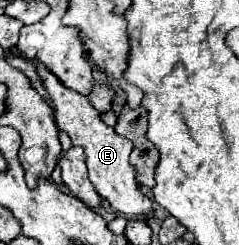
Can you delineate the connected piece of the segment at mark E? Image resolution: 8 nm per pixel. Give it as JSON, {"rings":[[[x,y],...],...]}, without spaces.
{"rings":[[[36,66],[36,74],[42,80],[42,86],[48,90],[50,94],[50,106],[56,112],[56,124],[60,130],[64,130],[74,146],[84,148],[86,152],[86,166],[88,172],[92,174],[92,184],[96,188],[96,192],[106,198],[110,202],[112,208],[116,208],[118,212],[136,216],[136,214],[150,214],[152,212],[152,202],[150,198],[140,190],[138,182],[136,182],[136,174],[134,168],[128,162],[128,156],[132,152],[132,142],[124,136],[118,136],[114,132],[114,128],[106,126],[100,118],[100,114],[96,112],[96,108],[88,102],[86,96],[74,92],[72,88],[66,88],[56,76],[50,76],[50,72],[40,72],[42,68]]]}

